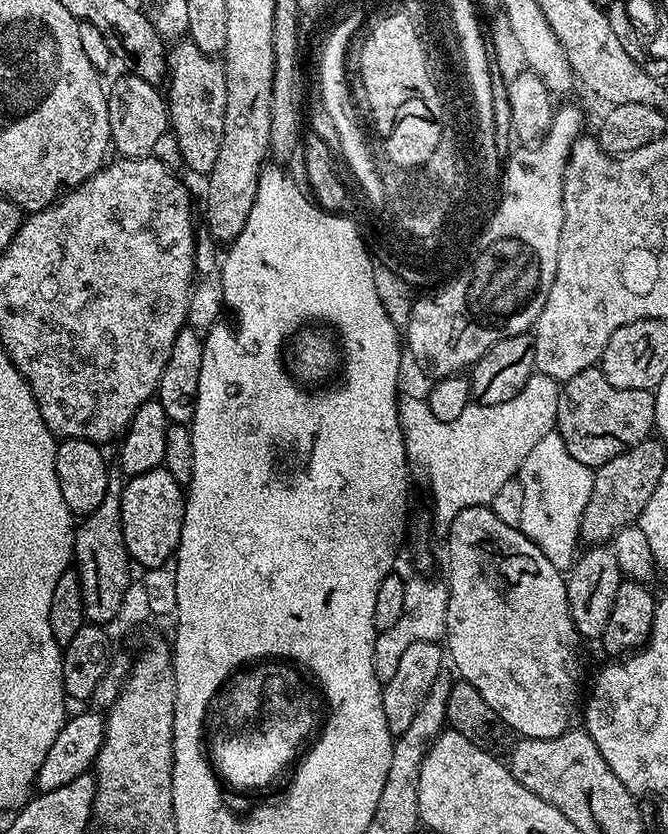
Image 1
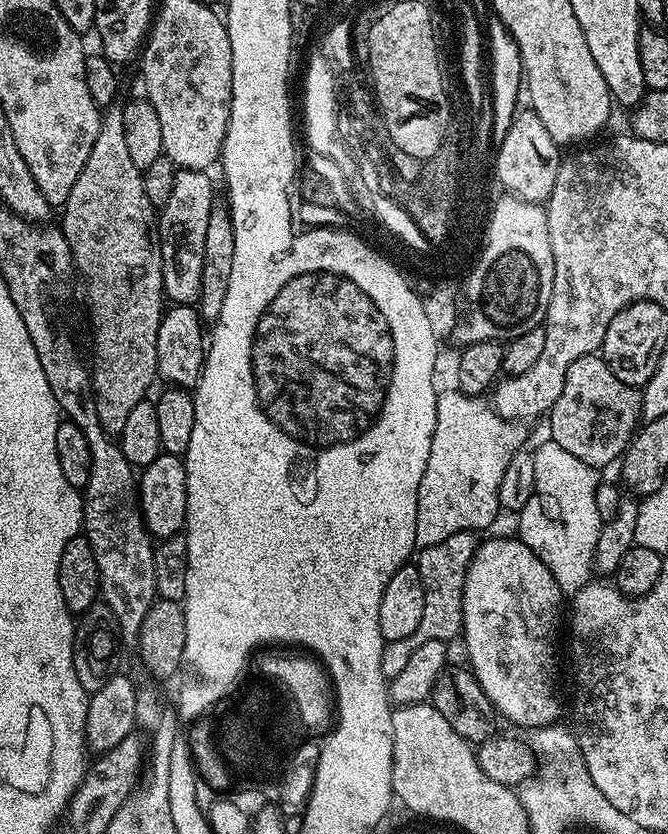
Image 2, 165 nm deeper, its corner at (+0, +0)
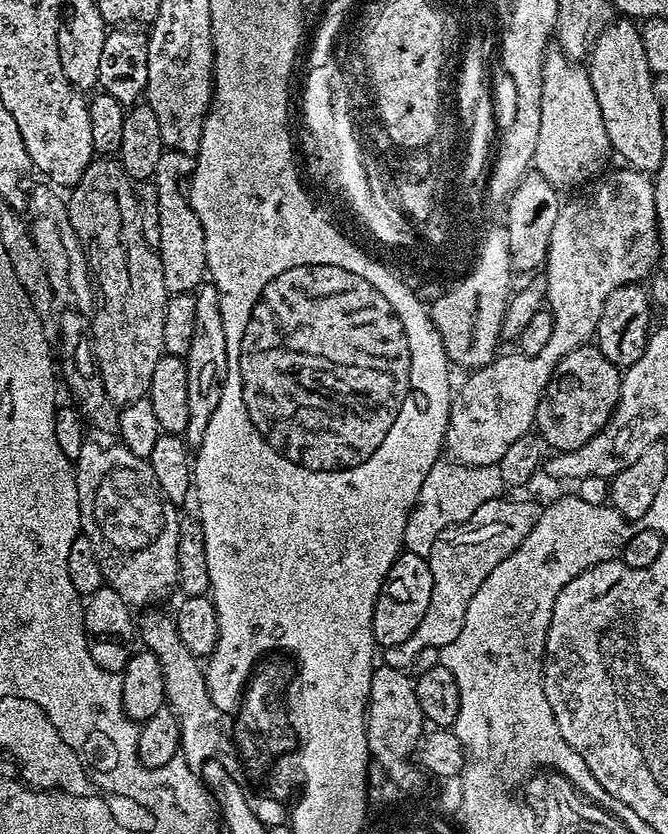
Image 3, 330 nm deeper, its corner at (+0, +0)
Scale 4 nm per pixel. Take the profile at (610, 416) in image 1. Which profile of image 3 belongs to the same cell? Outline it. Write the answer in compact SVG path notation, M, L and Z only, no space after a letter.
M595 346L570 350L570 354L566 354L566 358L562 358L562 362L558 362L558 366L553 370L550 382L538 402L534 428L540 440L556 452L569 452L578 450L578 446L586 446L586 442L590 442L594 434L604 429L606 422L618 406L621 375L621 369L612 364L610 358L603 356L600 349Z

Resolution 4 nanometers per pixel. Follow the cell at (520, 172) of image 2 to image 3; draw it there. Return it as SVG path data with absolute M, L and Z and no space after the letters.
M535 170L529 171L528 175L522 178L522 182L518 182L516 189L509 194L506 201L508 214L502 224L508 233L512 267L517 273L532 274L545 267L550 233L554 231L554 221L560 213L562 203L560 196L561 193L557 188L546 182L546 178L542 178Z

